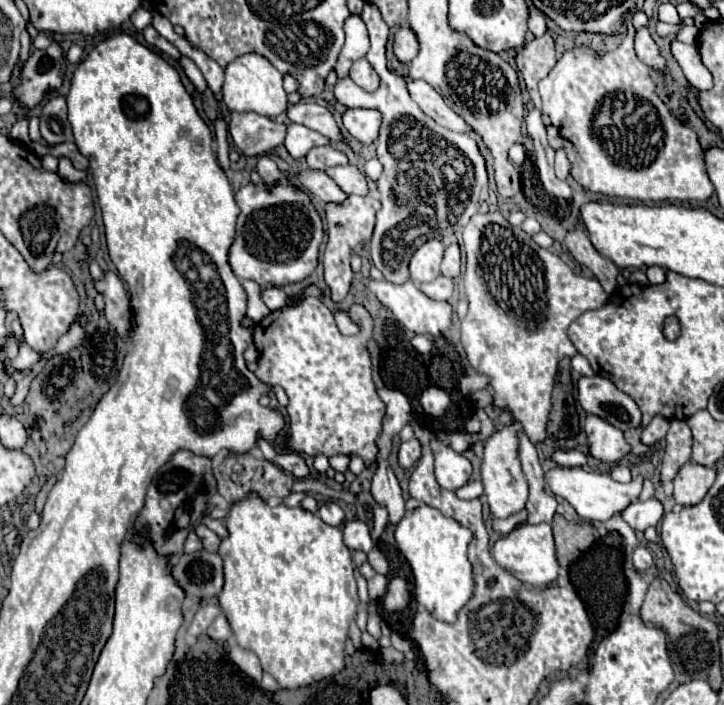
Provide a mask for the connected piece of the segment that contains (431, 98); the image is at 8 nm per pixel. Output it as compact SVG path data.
M406 77L406 85L408 85L408 91L410 91L410 97L418 103L418 107L428 115L432 117L438 125L450 129L450 131L458 131L458 133L472 133L472 127L460 117L456 115L446 103L444 99L428 85L428 83L422 83L422 81L410 81Z

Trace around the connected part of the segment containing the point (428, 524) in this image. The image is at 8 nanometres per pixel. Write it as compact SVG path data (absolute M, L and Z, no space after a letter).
M420 505L418 511L408 511L394 531L400 553L410 563L414 575L412 597L424 605L428 613L444 623L454 623L458 611L474 597L474 573L468 561L468 543L472 539L466 527L444 517L438 509Z

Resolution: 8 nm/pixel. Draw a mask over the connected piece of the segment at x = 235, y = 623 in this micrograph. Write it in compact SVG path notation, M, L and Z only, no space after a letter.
M248 493L244 499L232 503L228 515L226 515L226 529L228 529L228 537L222 539L220 547L218 547L218 555L224 561L224 589L218 595L220 607L224 611L224 615L228 617L228 623L234 631L234 637L238 641L240 647L250 649L258 655L262 669L268 671L282 689L296 689L296 687L304 687L310 685L318 679L336 675L344 669L344 643L348 637L348 623L354 621L356 617L356 607L358 607L358 595L356 595L356 579L354 579L354 565L352 565L352 553L350 549L342 543L342 529L326 525L316 513L310 513L302 507L286 507L284 503L270 507L258 493Z

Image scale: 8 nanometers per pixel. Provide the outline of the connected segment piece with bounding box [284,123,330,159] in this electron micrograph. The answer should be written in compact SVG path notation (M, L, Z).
M288 125L288 135L286 135L286 149L292 157L300 159L304 157L312 147L318 147L318 145L328 145L330 139L326 139L324 135L304 127L304 125Z

